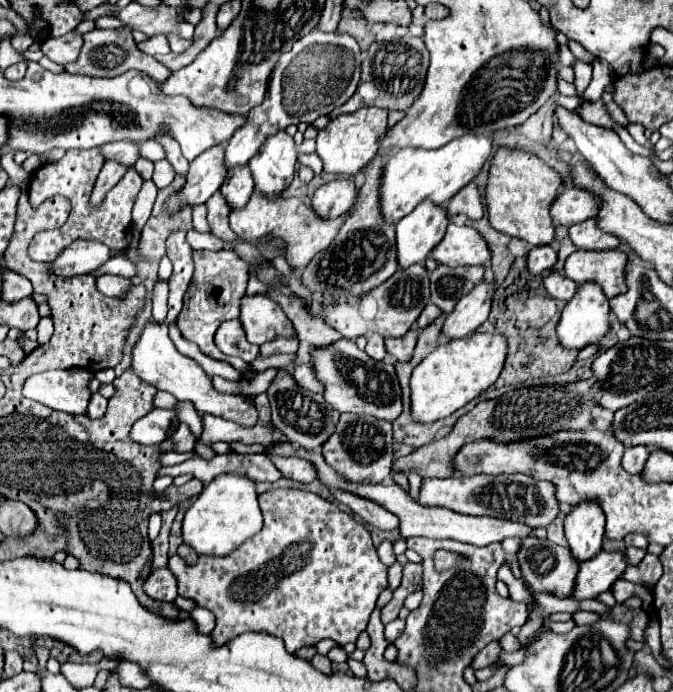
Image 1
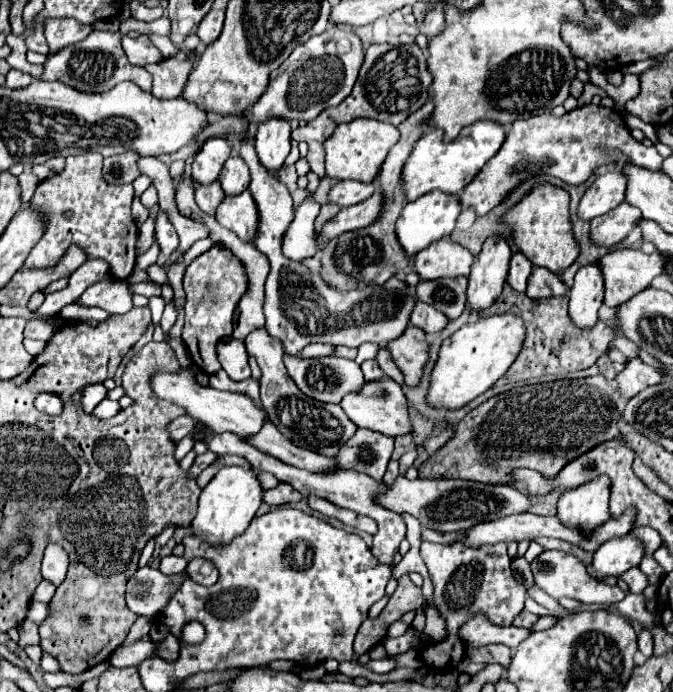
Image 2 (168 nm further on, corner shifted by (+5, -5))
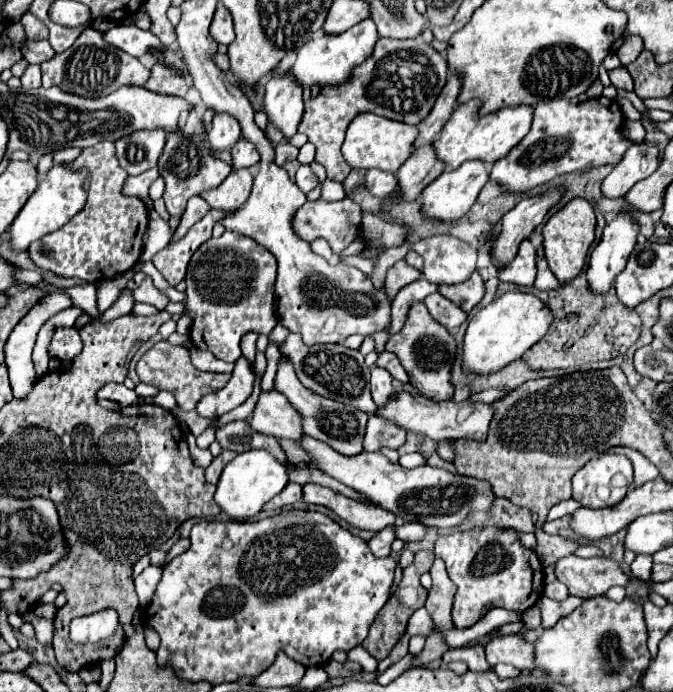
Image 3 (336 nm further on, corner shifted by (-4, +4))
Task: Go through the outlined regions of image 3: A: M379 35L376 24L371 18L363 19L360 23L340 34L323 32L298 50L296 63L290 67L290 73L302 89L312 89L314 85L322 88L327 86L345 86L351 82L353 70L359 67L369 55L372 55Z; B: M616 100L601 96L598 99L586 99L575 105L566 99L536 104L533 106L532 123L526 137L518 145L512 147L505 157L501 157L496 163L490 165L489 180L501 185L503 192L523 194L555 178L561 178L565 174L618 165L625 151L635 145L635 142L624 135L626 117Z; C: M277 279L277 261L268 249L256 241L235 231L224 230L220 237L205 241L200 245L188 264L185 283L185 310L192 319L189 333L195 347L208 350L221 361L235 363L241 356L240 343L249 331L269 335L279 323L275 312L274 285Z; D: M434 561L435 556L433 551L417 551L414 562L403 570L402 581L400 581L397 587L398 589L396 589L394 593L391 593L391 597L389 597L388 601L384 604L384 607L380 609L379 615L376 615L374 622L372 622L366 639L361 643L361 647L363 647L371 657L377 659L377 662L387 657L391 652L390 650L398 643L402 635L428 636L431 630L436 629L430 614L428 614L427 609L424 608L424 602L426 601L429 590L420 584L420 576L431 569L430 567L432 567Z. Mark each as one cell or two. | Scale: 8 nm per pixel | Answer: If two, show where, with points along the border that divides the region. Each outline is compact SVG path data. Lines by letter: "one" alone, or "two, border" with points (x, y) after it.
A: one
B: one
C: one
D: two, border (423, 606), (420, 606), (407, 619), (405, 633)

